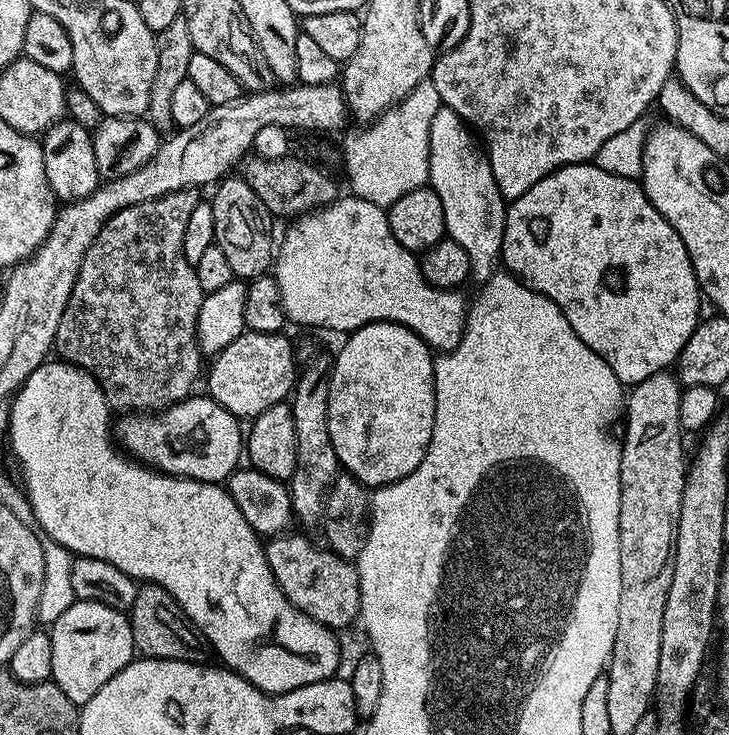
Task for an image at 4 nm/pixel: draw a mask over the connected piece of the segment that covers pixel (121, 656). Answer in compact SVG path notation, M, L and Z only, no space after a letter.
M76 599L70 610L66 610L62 618L51 624L50 635L54 646L51 683L56 684L58 690L62 690L62 694L66 694L66 698L70 698L70 702L74 702L77 706L90 702L90 698L94 698L94 694L98 694L98 690L102 690L102 686L106 686L106 682L114 678L114 674L118 674L127 664L132 663L136 652L131 619L110 606L102 606L102 602Z

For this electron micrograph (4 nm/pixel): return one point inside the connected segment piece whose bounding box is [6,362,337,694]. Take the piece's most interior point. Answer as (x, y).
(185, 537)

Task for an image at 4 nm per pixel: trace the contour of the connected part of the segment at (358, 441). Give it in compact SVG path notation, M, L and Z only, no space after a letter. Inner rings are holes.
M379 320L377 324L367 324L358 331L351 333L348 340L340 348L340 353L335 353L332 361L332 378L328 381L330 386L330 442L334 442L334 454L340 460L340 468L347 475L352 476L369 490L375 490L383 484L393 484L402 478L406 478L422 462L426 450L430 446L430 438L434 430L434 414L436 413L436 383L434 382L434 352L428 343L418 334L414 334L408 328L400 324L389 324L387 320Z

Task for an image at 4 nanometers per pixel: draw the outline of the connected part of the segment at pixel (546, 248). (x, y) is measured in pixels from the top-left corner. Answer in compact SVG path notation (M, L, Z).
M596 162L568 164L556 172L551 172L546 178L542 178L542 182L530 186L526 194L511 201L503 217L504 236L500 239L499 251L499 255L504 256L503 267L530 290L549 296L562 310L562 314L566 314L566 322L574 326L574 334L578 334L578 338L582 338L582 342L586 342L586 346L590 346L594 354L598 354L608 363L610 370L614 370L621 384L625 386L641 384L646 378L671 369L680 359L680 351L684 349L690 334L694 334L702 319L700 284L696 280L690 254L686 254L686 246L682 246L682 238L678 238L674 226L670 226L670 222L666 222L666 218L662 218L662 214L654 210L650 198L646 198L643 187L635 179L607 173L600 169Z

